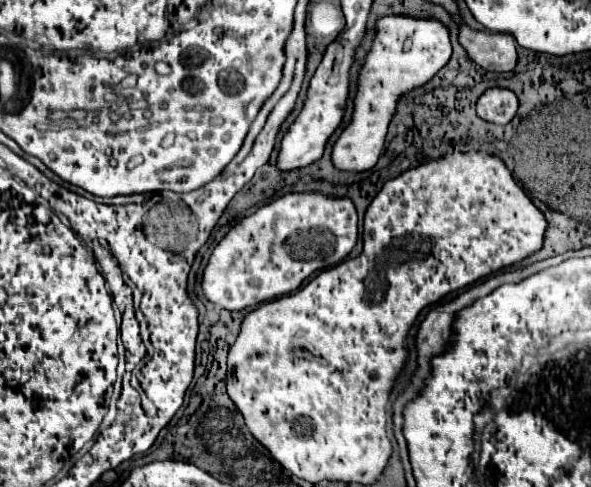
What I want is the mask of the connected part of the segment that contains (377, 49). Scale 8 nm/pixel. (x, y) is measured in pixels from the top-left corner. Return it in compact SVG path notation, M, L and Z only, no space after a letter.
M389 16L379 18L375 26L375 40L365 56L365 64L359 72L357 94L353 100L351 122L343 128L331 150L333 168L341 172L367 172L377 164L383 150L387 126L395 114L395 106L401 94L423 86L433 78L451 58L449 28L437 18L413 18L413 16Z

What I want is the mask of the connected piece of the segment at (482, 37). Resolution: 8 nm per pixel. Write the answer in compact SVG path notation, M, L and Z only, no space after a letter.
M461 24L459 42L467 50L469 58L485 70L507 72L517 64L515 38L509 34L493 36L489 32L473 32L471 28Z

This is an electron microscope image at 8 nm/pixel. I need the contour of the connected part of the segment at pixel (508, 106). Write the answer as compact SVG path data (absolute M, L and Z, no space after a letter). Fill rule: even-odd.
M489 88L477 100L477 116L493 124L509 124L517 108L517 96L505 88Z

